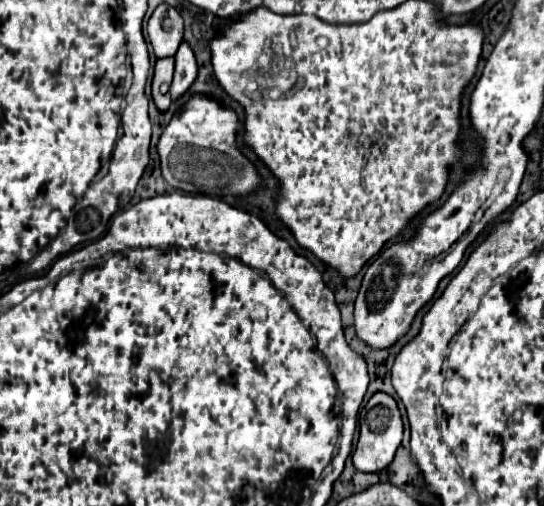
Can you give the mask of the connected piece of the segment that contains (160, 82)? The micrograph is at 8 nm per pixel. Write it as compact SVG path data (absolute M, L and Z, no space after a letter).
M173 58L157 60L153 74L153 102L161 112L167 112L171 106L169 86L173 80Z

